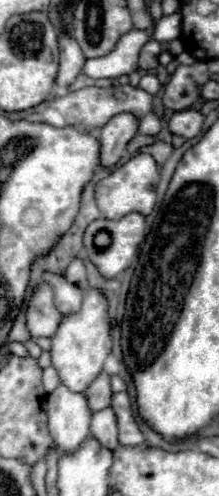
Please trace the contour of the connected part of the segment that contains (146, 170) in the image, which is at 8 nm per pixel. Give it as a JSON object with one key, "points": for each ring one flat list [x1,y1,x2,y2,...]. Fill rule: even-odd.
{"points":[[137,153,125,165,117,167,111,175,107,175,105,179,101,179,95,185,97,207,105,215,105,219,117,219,117,217,131,213,131,211,139,211,141,215,149,215,153,211,153,205,157,199,157,193,155,193,157,183,159,183,159,169,157,169,155,159,147,153]]}

